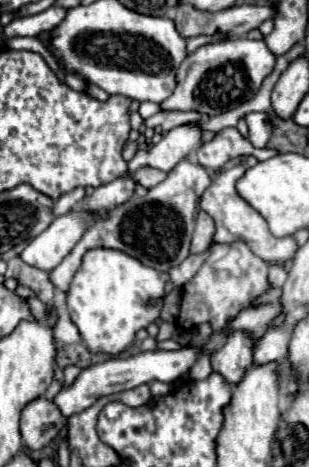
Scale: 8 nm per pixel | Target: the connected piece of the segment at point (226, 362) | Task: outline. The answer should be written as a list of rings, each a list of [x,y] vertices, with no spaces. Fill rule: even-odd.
[[[235,331],[227,335],[225,347],[211,355],[213,371],[221,373],[231,385],[241,381],[251,361],[253,361],[253,341],[249,333],[243,333],[243,331]]]

